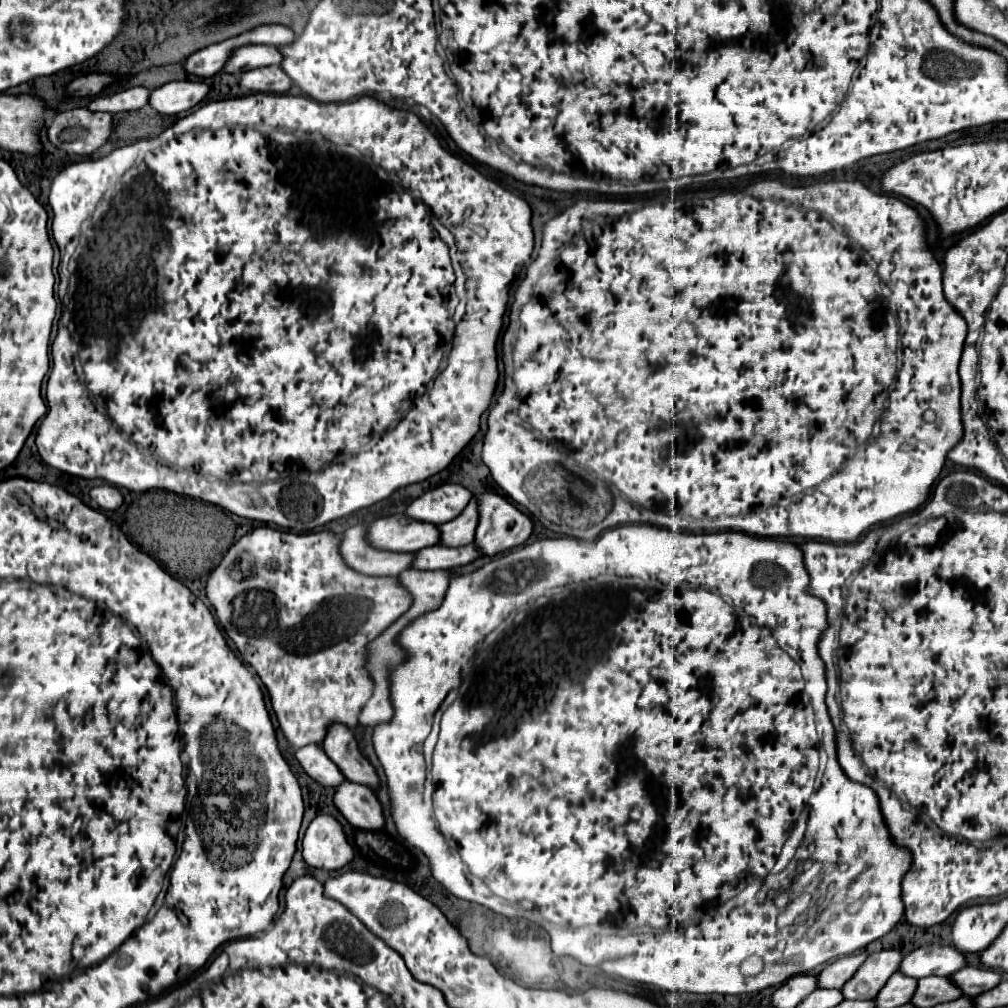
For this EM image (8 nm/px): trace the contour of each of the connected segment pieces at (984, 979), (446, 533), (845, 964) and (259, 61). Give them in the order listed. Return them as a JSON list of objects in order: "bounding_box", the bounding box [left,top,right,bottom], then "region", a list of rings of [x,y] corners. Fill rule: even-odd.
[{"bounding_box":[953,966,1003,996],"region":[[[967,966],[963,970],[959,970],[959,974],[953,976],[955,984],[961,986],[963,994],[967,996],[979,996],[991,988],[995,988],[1003,978],[999,972],[995,970],[987,970],[987,968],[973,968],[973,966]]]},{"bounding_box":[439,496,479,546],"region":[[[473,496],[463,514],[459,518],[453,518],[451,522],[445,522],[439,526],[441,530],[441,544],[445,546],[465,546],[475,540],[475,530],[479,524],[479,510],[477,510],[477,498]]]},{"bounding_box":[819,952,867,988],"region":[[[865,952],[843,956],[833,960],[829,966],[825,966],[819,974],[819,988],[843,988],[847,980],[853,978],[853,974],[859,970],[859,966],[867,960]]]},{"bounding_box":[225,44,283,74],"region":[[[251,44],[245,48],[239,48],[233,52],[231,60],[225,66],[225,72],[229,74],[243,74],[253,68],[263,68],[271,64],[281,64],[283,54],[279,54],[279,48],[275,46],[263,46],[263,44]]]}]

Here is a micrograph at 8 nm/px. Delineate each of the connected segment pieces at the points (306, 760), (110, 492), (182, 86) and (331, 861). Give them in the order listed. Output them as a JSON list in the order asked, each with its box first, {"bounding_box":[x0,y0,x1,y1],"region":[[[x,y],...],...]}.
[{"bounding_box":[297,746,345,788],"region":[[[305,746],[297,750],[297,760],[303,766],[303,770],[317,780],[321,786],[327,788],[337,788],[341,782],[345,782],[345,776],[341,770],[335,766],[335,762],[325,754],[323,748],[319,746]]]},{"bounding_box":[89,484,123,510],"region":[[[105,484],[105,486],[97,486],[89,492],[91,500],[95,500],[99,504],[99,508],[103,510],[117,510],[123,504],[123,494],[119,492],[119,488]]]},{"bounding_box":[149,80,209,114],"region":[[[191,80],[169,82],[151,92],[149,104],[159,114],[179,114],[195,108],[207,96],[207,92],[209,86],[205,82],[191,82]]]},{"bounding_box":[303,814,355,870],"region":[[[319,814],[303,838],[303,860],[311,868],[341,870],[355,858],[343,826],[329,814]]]}]

